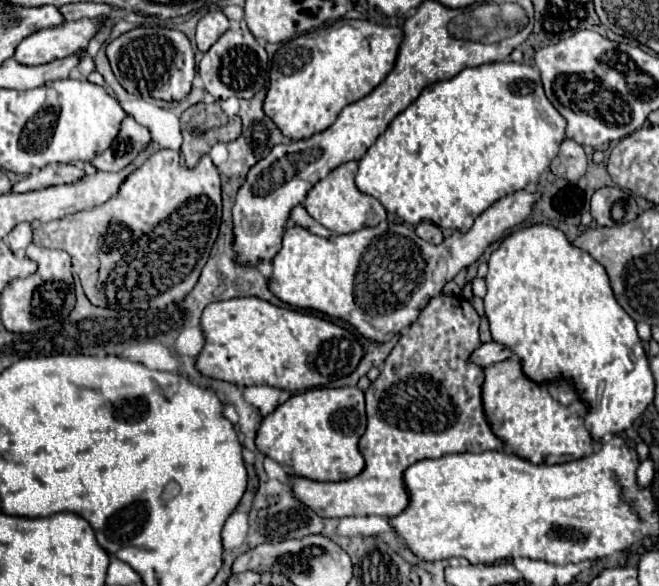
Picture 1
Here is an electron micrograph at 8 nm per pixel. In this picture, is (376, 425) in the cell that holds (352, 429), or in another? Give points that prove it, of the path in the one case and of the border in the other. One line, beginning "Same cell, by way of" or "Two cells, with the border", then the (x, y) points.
Two cells, with the border (366, 467), (365, 458), (363, 458), (363, 453), (359, 448), (359, 442), (362, 440), (363, 434), (365, 434), (367, 429), (364, 391)

